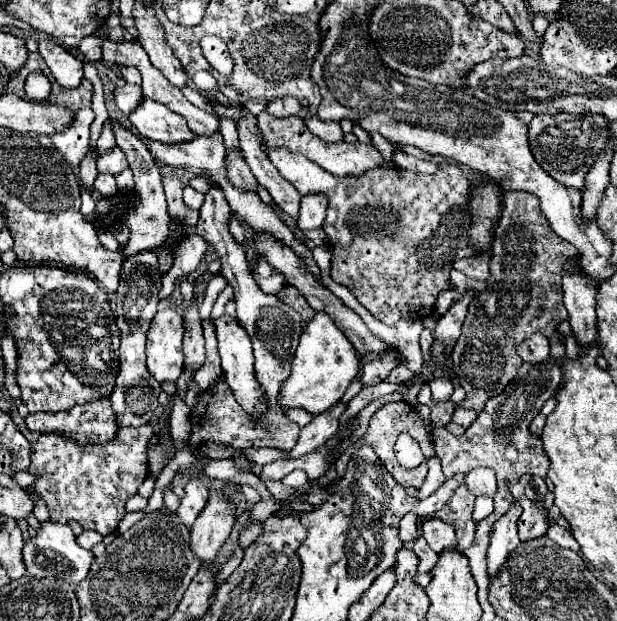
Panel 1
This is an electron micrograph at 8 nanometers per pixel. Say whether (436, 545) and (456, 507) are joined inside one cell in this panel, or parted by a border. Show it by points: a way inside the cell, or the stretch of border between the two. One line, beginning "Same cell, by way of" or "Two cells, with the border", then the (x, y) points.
Two cells, with the border (420, 524), (432, 518), (439, 518), (440, 520), (446, 522), (446, 524), (453, 526), (458, 543), (457, 551)

